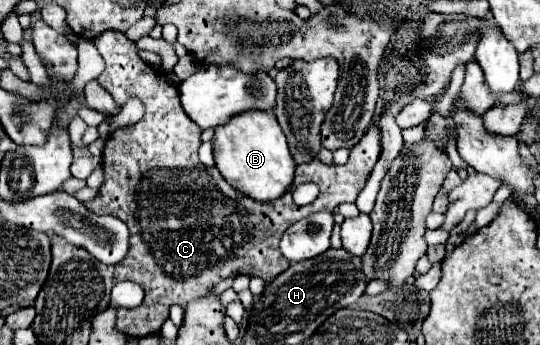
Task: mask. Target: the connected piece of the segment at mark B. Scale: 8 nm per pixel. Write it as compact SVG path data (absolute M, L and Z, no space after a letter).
M247 110L235 114L229 122L215 126L213 156L221 176L237 190L259 202L273 202L283 196L287 186L293 182L295 160L291 158L287 138L273 112Z

